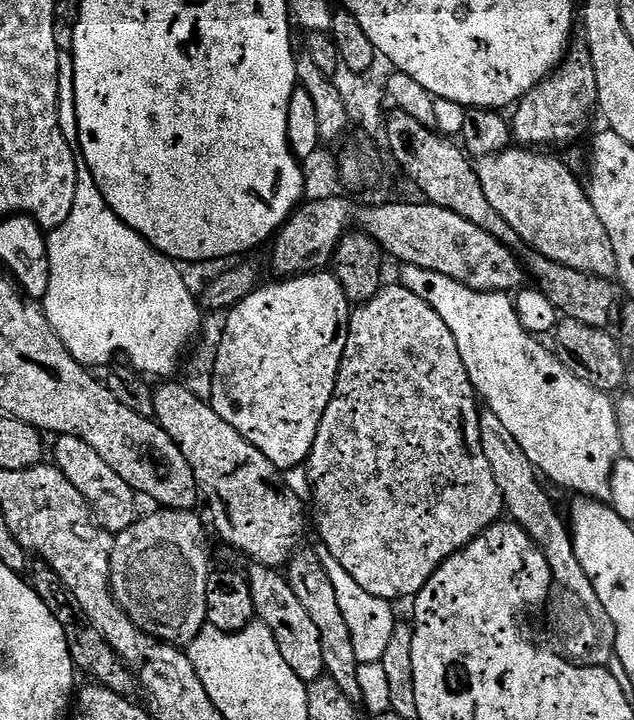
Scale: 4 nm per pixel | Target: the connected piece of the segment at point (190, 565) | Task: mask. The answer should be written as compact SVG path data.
M160 508L147 516L141 515L126 530L115 533L112 546L112 593L122 609L138 626L156 640L165 644L187 646L198 638L208 624L206 586L208 568L208 532L200 521L199 511L175 512L173 508Z

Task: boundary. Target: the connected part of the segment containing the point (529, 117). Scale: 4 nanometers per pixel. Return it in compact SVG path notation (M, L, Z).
M584 42L573 43L564 59L560 61L560 67L549 72L541 84L529 90L515 105L514 111L516 113L511 113L510 123L517 145L527 146L533 150L552 150L555 144L572 144L584 135L587 137L592 115L595 117L598 112L598 78L594 78L594 66L588 53L588 45Z

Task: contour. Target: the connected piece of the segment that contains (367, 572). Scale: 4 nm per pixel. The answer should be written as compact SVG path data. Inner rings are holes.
M399 282L390 284L381 287L377 296L353 311L334 394L330 398L330 406L326 406L326 414L322 414L322 422L318 426L318 434L314 438L314 446L312 453L308 455L306 468L309 468L308 476L312 479L312 496L316 499L314 528L316 524L321 542L328 547L327 555L342 562L342 570L346 570L346 574L350 574L350 578L354 578L354 582L358 582L362 590L374 594L374 598L397 602L396 600L404 600L407 596L419 597L420 591L424 589L428 579L440 569L442 562L450 559L455 552L462 551L490 525L497 523L505 515L506 509L502 494L498 490L498 482L494 482L494 470L490 470L490 462L486 462L486 454L482 450L482 408L478 403L476 389L470 382L470 374L462 362L458 342L454 334L450 334L450 326L446 326L446 322L442 322L442 314L438 314L434 306L418 298L418 294L406 290Z

